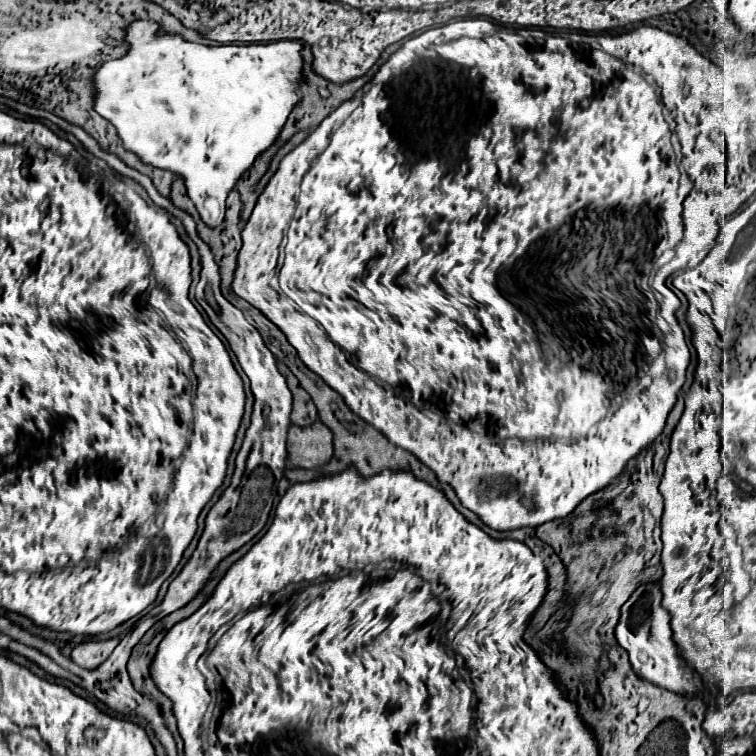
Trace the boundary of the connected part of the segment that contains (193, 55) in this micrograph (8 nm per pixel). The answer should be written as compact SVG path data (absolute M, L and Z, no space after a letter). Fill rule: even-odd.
M136 20L132 22L126 30L124 30L124 42L128 42L128 52L126 56L118 58L118 60L110 60L104 62L102 68L98 68L98 72L94 74L92 82L94 82L94 110L106 118L118 132L118 138L122 140L124 148L132 154L136 154L144 164L154 166L154 168L162 168L162 170L170 170L176 176L180 176L184 180L186 186L186 194L188 198L194 202L200 218L204 224L208 224L210 228L218 226L224 218L224 210L226 210L226 198L228 192L236 186L236 182L240 180L240 176L254 164L254 160L268 150L280 136L282 126L286 124L290 112L294 110L294 104L298 104L298 90L304 84L304 74L302 74L302 46L298 42L292 40L278 40L278 42L270 42L270 44L222 44L222 46L204 46L204 44L194 44L184 40L180 34L160 34L160 24L152 22L152 20ZM182 82L182 90L176 84Z

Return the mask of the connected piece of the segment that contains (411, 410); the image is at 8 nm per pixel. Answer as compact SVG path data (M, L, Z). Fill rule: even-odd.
M466 18L466 20L452 20L452 22L448 22L448 24L443 27L430 28L430 30L426 30L426 32L410 38L396 54L390 56L390 60L380 68L380 72L372 78L372 82L368 82L362 90L356 92L356 96L354 96L352 100L344 102L344 104L332 112L326 120L322 120L322 124L319 124L300 146L296 146L288 156L284 156L284 160L280 162L276 174L270 178L270 182L268 182L266 188L262 190L262 194L260 194L260 198L258 198L258 202L256 202L256 208L254 208L252 216L248 218L244 230L242 230L242 248L240 248L240 252L238 252L238 268L236 268L236 272L234 272L232 290L234 290L236 296L244 298L244 300L250 302L254 308L258 308L270 322L274 322L274 324L284 332L284 336L288 338L288 342L296 348L296 352L298 352L300 360L304 362L304 366L306 366L308 370L314 370L328 386L334 384L334 390L338 390L338 394L344 396L348 408L350 408L354 414L358 414L362 420L366 420L368 424L372 424L374 428L378 428L392 444L398 444L398 448L406 448L408 452L412 452L414 456L418 456L418 460L422 460L422 464L426 464L426 466L438 476L438 480L442 480L442 484L450 484L450 486L454 488L454 492L456 492L456 496L460 498L462 506L468 508L468 510L472 510L474 514L478 514L478 518L480 518L488 528L492 528L492 530L516 530L516 528L524 528L524 526L534 528L534 526L540 526L540 524L550 522L550 520L566 518L586 496L590 496L590 494L602 490L604 486L608 486L608 484L622 472L622 468L628 464L630 458L634 458L642 448L646 448L648 444L652 444L652 442L660 436L660 432L662 432L662 428L664 428L664 424L666 424L666 418L668 418L670 410L672 410L674 404L676 404L676 394L678 394L678 390L680 390L682 384L684 384L684 372L686 372L688 362L690 362L690 352L688 352L688 346L686 346L686 342L684 342L682 328L680 328L680 324L678 324L678 320L676 320L676 316L674 316L676 308L680 308L680 300L678 300L676 294L664 284L664 282L666 282L666 276L670 276L672 270L678 270L680 264L678 264L676 260L672 260L670 264L662 266L662 268L656 272L654 284L652 284L654 290L658 290L658 292L662 294L662 298L664 298L662 314L664 314L664 320L668 322L670 332L672 332L670 338L668 338L668 342L666 342L666 348L664 348L666 368L668 368L668 370L656 377L650 376L648 370L650 370L650 364L654 362L654 358L660 354L660 342L663 352L663 334L651 321L648 322L648 320L650 320L648 312L650 312L650 304L652 304L652 302L650 302L652 288L650 288L650 284L648 284L648 278L650 278L650 272L652 272L652 268L654 268L656 253L664 253L668 244L675 244L677 248L685 232L689 232L689 227L714 226L714 228L718 228L721 227L722 223L725 223L726 217L732 215L728 212L728 204L723 204L726 193L724 189L726 188L726 184L724 184L726 178L726 142L724 142L724 137L726 141L726 134L724 134L724 107L722 107L722 104L726 104L726 101L728 101L724 100L724 97L732 97L734 92L744 92L744 88L748 88L748 62L738 62L737 67L734 67L734 69L733 67L731 68L733 71L731 72L731 82L724 82L724 84L722 84L722 76L715 76L715 65L709 59L701 59L701 54L694 46L688 44L686 38L674 36L674 34L668 34L668 32L664 32L664 30L650 28L650 26L640 26L640 28L634 28L621 34L584 34L584 32L570 32L570 30L560 30L560 32L554 32L554 30L552 30L552 32L546 32L546 30L540 30L540 28L512 28L512 26L500 26L500 24L496 24L496 22L492 22L492 20L484 20L484 18ZM630 230L634 230L634 236L638 236L638 240L634 240L634 244L626 244L626 240L622 240L622 244L618 244L618 240L614 240L614 238L618 238L618 232L622 232L622 236L626 236L626 232L630 232ZM284 234L286 234L286 238L288 238L288 244L286 244L286 260L284 260L284 266L282 266L282 270L280 270L280 288L282 288L282 290L280 290L280 288L278 288L278 276L276 276L276 260L278 260L278 246L280 246ZM434 410L446 412L446 416L450 416L450 420L460 422L462 426L446 420L442 412L434 412Z

